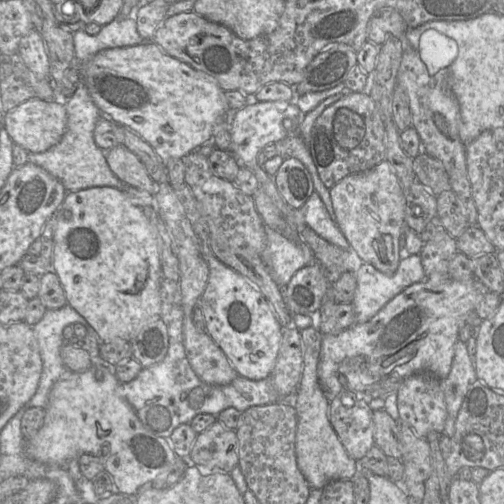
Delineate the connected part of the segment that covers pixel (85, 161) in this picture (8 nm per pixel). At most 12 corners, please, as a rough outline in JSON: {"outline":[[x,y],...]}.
{"outline":[[81,80],[59,143],[27,160],[67,192],[127,185],[93,137],[103,116]]}

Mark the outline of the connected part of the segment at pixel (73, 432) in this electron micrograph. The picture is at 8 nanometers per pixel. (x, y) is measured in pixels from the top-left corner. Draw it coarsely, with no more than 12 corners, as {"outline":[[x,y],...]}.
{"outline":[[99,363],[51,388],[26,441],[57,467],[101,459],[135,496],[175,462]]}

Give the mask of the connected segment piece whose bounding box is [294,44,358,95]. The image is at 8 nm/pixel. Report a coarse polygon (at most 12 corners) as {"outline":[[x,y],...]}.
{"outline":[[331,44],[307,66],[296,95],[328,90],[358,65],[347,44]]}

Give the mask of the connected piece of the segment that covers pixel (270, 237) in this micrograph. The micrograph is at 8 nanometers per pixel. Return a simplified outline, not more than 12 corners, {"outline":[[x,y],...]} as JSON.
{"outline":[[268,226],[261,258],[284,288],[300,268],[314,263],[297,244]]}

